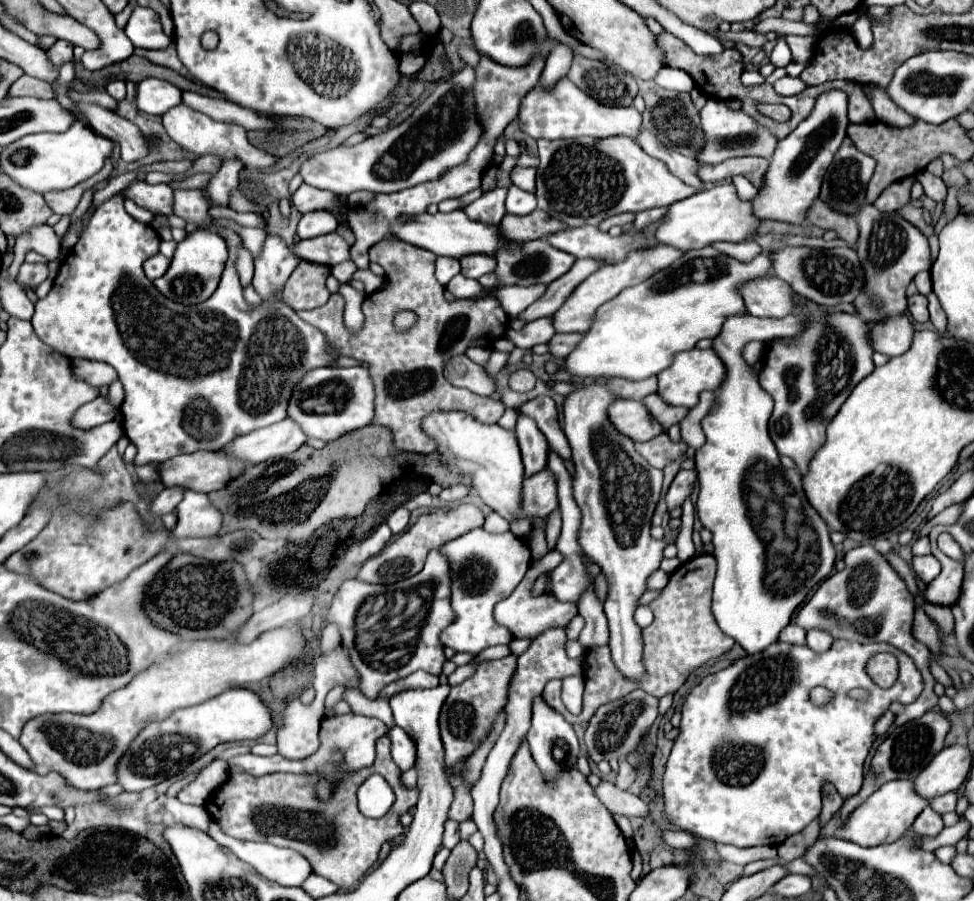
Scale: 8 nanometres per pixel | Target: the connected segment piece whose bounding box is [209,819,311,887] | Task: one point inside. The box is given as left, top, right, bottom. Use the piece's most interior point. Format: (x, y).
(283, 866)

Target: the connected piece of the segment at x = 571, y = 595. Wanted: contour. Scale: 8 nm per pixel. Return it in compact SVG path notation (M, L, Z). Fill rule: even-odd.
M549 449L549 457L547 457L547 467L555 473L557 477L557 485L559 485L559 511L563 515L563 529L561 529L561 535L555 543L555 549L563 555L563 561L559 563L557 569L551 571L551 591L553 595L559 599L559 601L577 601L581 597L581 593L587 589L589 585L589 577L585 573L585 567L583 567L583 561L581 561L581 547L579 547L579 505L575 503L573 499L573 491L571 491L571 477L563 465L563 459L553 451Z

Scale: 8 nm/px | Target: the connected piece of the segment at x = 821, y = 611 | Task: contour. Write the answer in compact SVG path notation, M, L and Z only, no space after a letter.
M863 545L863 547L855 547L847 551L845 569L821 583L821 587L815 591L809 603L805 603L801 611L797 613L795 623L803 627L805 631L809 629L827 631L833 639L853 639L861 643L881 643L883 641L883 643L889 643L905 651L915 661L917 669L923 673L925 689L915 703L911 705L893 703L889 707L889 711L893 711L895 715L895 725L903 725L911 719L919 719L923 713L937 707L937 695L933 693L935 679L929 673L931 651L911 635L913 595L909 593L905 581L889 565L885 555L875 551L873 545Z

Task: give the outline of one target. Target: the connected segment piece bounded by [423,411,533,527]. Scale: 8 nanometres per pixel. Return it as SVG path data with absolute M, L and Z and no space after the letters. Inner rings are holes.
M463 411L431 413L423 419L423 431L435 439L437 455L451 471L473 475L473 487L485 501L485 505L489 505L509 523L515 519L527 519L533 527L533 517L521 511L521 487L525 471L515 433L505 431L499 425L479 423Z

